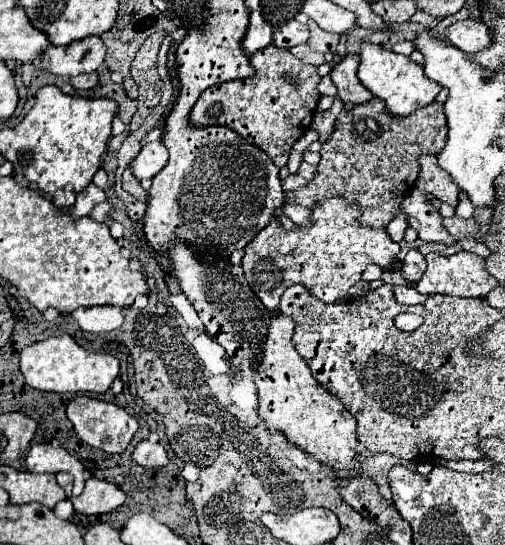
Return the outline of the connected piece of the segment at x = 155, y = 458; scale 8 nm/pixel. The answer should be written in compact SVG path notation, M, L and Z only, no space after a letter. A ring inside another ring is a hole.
M146 439L146 441L140 441L140 443L136 445L132 457L134 457L134 461L136 461L138 465L144 465L144 467L150 467L150 469L154 469L154 467L164 467L164 465L168 463L166 449L164 449L164 445L162 445L160 441L156 441L156 443L152 443L152 441L148 441L148 439Z

